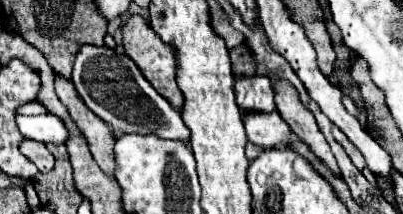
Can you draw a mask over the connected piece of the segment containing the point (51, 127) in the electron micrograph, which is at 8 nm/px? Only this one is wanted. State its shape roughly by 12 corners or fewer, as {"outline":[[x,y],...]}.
{"outline":[[55,114],[17,116],[25,138],[65,144],[69,130]]}

